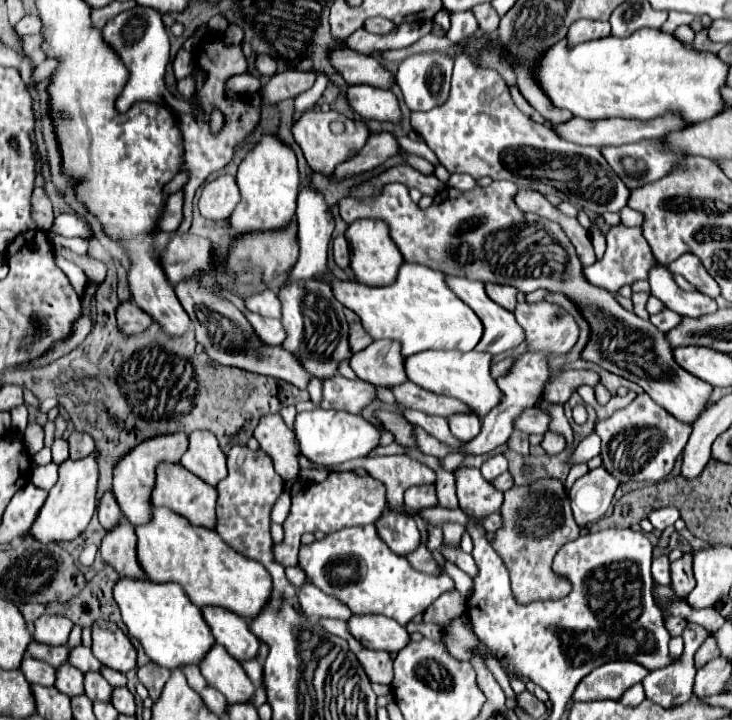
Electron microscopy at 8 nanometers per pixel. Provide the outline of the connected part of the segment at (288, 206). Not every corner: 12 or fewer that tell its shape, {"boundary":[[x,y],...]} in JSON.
{"boundary":[[263,134],[237,170],[231,236],[295,216],[297,158]]}

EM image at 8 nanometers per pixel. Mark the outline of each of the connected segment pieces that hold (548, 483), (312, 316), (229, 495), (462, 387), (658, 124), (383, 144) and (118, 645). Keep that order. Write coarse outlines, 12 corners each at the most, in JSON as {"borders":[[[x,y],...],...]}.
{"borders":[[[537,478],[505,492],[491,546],[515,600],[561,599],[552,570],[581,534],[565,484]],[[317,280],[281,286],[291,352],[311,376],[349,360],[345,306]],[[233,446],[217,484],[217,534],[261,562],[287,600],[269,514],[283,480],[271,456]],[[425,350],[407,378],[485,418],[503,398],[485,352]],[[627,118],[555,124],[579,146],[621,146],[685,128],[677,118]],[[391,132],[371,134],[365,148],[337,166],[339,180],[371,172],[399,142]],[[93,624],[93,654],[123,674],[135,646],[117,626]]]}

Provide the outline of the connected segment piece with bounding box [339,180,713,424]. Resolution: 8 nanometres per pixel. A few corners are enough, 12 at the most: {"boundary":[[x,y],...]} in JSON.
{"boundary":[[505,180],[343,198],[405,262],[565,292],[591,324],[581,358],[693,424],[713,386],[651,322],[589,286],[561,226]]}

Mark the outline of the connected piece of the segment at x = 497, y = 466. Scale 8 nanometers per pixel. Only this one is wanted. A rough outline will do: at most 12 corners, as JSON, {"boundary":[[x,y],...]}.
{"boundary":[[503,454],[483,462],[481,474],[485,480],[495,480],[507,470]]}

